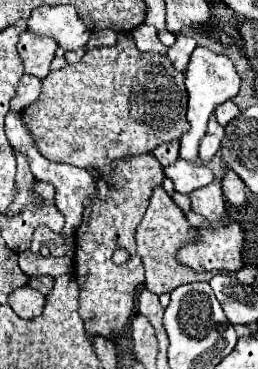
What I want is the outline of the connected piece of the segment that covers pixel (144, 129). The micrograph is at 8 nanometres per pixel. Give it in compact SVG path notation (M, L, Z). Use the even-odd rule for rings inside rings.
M118 34L118 44L112 46L112 48L94 48L92 52L86 52L84 58L76 64L66 64L64 68L56 70L56 72L50 72L44 80L42 80L42 94L40 98L30 104L24 112L22 112L30 132L34 134L36 138L36 144L38 144L38 150L44 158L52 160L52 162L66 162L66 164L72 164L72 166L78 166L78 168L84 168L84 170L90 170L90 172L98 172L100 176L110 176L114 174L116 170L116 162L126 158L126 156L140 156L140 154L150 154L156 146L164 144L164 142L172 142L172 140L178 140L182 134L188 132L188 122L186 122L186 88L184 88L184 74L176 72L176 68L172 66L172 62L168 62L166 56L160 56L160 54L154 54L154 52L140 52L134 44L134 38L132 34Z

